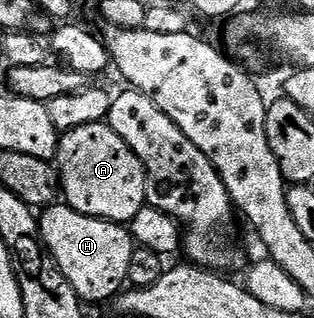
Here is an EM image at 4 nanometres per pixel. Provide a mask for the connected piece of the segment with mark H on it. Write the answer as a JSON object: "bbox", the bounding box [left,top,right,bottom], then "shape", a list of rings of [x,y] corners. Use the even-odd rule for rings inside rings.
{"bbox":[39,203,134,302],"shape":[[[67,203],[47,206],[39,218],[44,245],[52,252],[62,275],[66,275],[81,302],[111,302],[128,285],[134,242],[131,232],[123,224],[82,215]]]}

